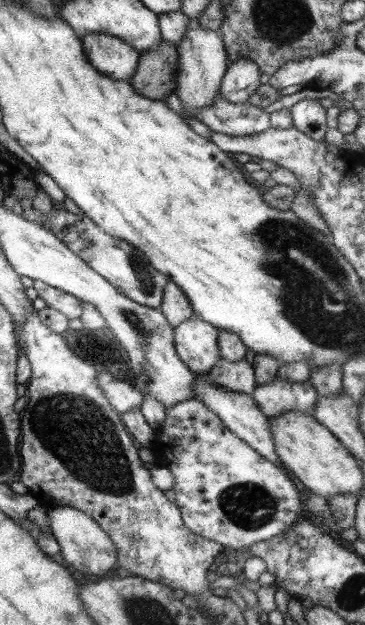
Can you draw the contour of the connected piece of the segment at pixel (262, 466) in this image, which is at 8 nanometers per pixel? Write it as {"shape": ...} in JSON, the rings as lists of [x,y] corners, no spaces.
{"shape":[[[190,398],[188,401],[177,403],[174,407],[166,409],[164,428],[156,429],[156,439],[151,445],[151,451],[155,454],[154,463],[158,466],[167,467],[175,477],[175,484],[172,490],[176,493],[176,504],[180,509],[182,520],[190,532],[205,537],[207,540],[214,541],[223,545],[228,550],[245,550],[246,547],[258,541],[266,541],[272,537],[284,533],[294,522],[302,519],[306,511],[304,509],[304,497],[301,486],[297,484],[294,477],[290,477],[282,467],[264,459],[255,449],[244,443],[235,433],[228,429],[224,422],[214,413],[203,401]]]}

